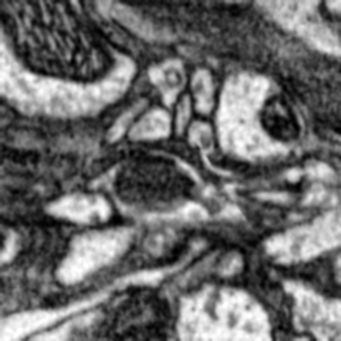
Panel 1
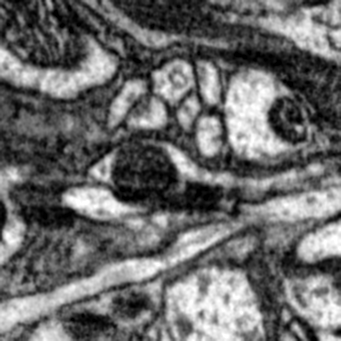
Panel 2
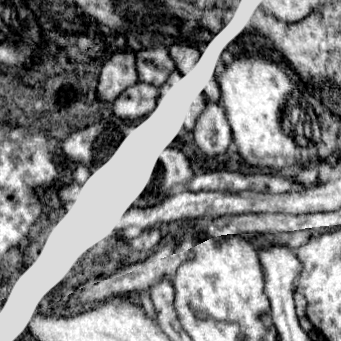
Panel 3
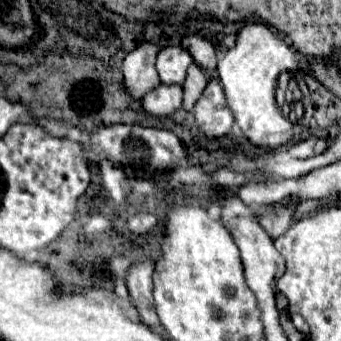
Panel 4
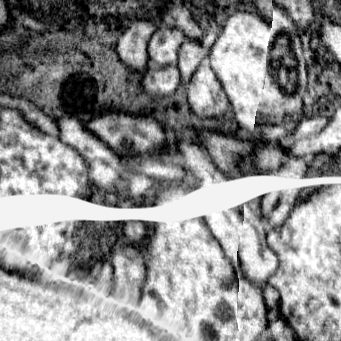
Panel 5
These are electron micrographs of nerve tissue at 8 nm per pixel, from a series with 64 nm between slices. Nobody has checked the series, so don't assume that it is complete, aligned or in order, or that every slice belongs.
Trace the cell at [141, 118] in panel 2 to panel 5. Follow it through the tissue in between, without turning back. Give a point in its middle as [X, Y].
[157, 82]

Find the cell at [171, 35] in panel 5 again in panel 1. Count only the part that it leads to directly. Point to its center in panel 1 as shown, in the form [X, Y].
[168, 77]

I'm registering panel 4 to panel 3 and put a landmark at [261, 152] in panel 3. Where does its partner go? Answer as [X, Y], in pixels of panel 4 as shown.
[257, 139]

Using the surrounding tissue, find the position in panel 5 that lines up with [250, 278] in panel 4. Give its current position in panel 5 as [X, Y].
[247, 278]

